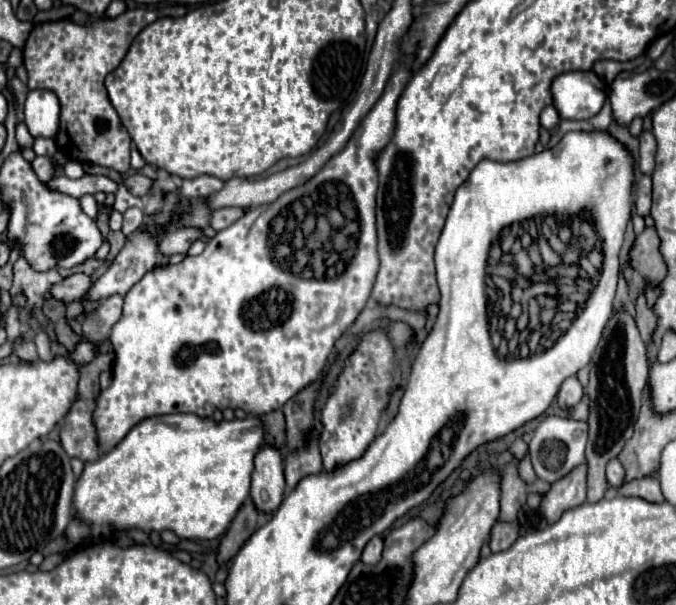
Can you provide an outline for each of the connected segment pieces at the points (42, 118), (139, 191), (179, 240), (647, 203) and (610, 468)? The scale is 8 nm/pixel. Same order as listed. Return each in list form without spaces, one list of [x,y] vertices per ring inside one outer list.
[[[31,90],[25,102],[25,124],[33,138],[55,138],[59,130],[59,100],[49,90]]]
[[[135,172],[133,176],[125,178],[125,186],[129,188],[131,194],[135,194],[135,196],[145,196],[145,194],[151,190],[153,182],[151,182],[147,176],[143,176],[141,172]]]
[[[181,228],[181,230],[167,232],[167,236],[163,236],[159,240],[159,252],[165,256],[185,254],[197,238],[203,238],[201,230],[197,230],[197,228]]]
[[[641,176],[637,180],[637,198],[635,198],[635,210],[639,216],[647,216],[651,208],[651,176]]]
[[[615,458],[615,460],[609,460],[609,462],[607,462],[605,474],[607,474],[607,482],[609,482],[609,486],[615,486],[615,488],[617,488],[619,484],[623,484],[625,468],[623,468],[621,462]]]

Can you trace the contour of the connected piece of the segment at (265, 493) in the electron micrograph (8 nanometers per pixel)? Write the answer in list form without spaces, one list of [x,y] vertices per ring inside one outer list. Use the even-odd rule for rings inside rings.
[[[263,446],[255,458],[255,472],[251,478],[251,500],[259,512],[271,514],[279,508],[285,496],[283,460],[279,450]]]

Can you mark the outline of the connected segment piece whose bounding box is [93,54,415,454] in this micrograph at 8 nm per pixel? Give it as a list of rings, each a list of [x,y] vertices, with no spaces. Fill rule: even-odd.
[[[403,54],[397,70],[391,74],[385,92],[381,98],[375,102],[371,112],[361,120],[357,130],[353,132],[351,140],[347,142],[347,148],[339,152],[339,156],[331,156],[331,160],[311,178],[307,184],[301,184],[299,188],[293,188],[291,192],[285,192],[279,196],[279,200],[263,206],[251,208],[247,214],[243,214],[231,228],[225,228],[217,232],[205,246],[205,250],[199,256],[185,256],[183,262],[175,266],[157,266],[151,272],[147,272],[127,294],[125,294],[125,304],[123,304],[123,314],[121,318],[113,324],[109,332],[109,340],[115,348],[115,364],[113,364],[113,382],[109,388],[105,388],[99,398],[97,398],[97,408],[95,408],[95,428],[99,432],[99,452],[107,454],[111,448],[115,448],[123,436],[141,420],[151,418],[151,416],[161,416],[161,414],[175,414],[175,412],[189,412],[197,416],[211,416],[215,408],[243,408],[247,414],[267,414],[277,408],[281,408],[291,396],[295,396],[299,390],[315,382],[321,374],[321,370],[327,364],[329,354],[333,352],[333,346],[337,338],[355,322],[359,312],[365,308],[371,288],[379,270],[379,254],[377,254],[377,228],[375,228],[375,192],[379,186],[377,180],[377,156],[383,152],[383,148],[389,144],[393,132],[395,132],[395,108],[397,100],[407,86],[415,66],[415,56],[413,54]],[[273,220],[283,220],[279,222],[279,232],[273,234]]]

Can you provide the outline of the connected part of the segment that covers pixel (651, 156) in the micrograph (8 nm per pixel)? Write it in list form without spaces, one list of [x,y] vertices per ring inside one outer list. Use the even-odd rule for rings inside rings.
[[[651,132],[641,134],[641,148],[639,148],[639,170],[641,174],[651,174],[655,168],[655,152],[657,142]]]

